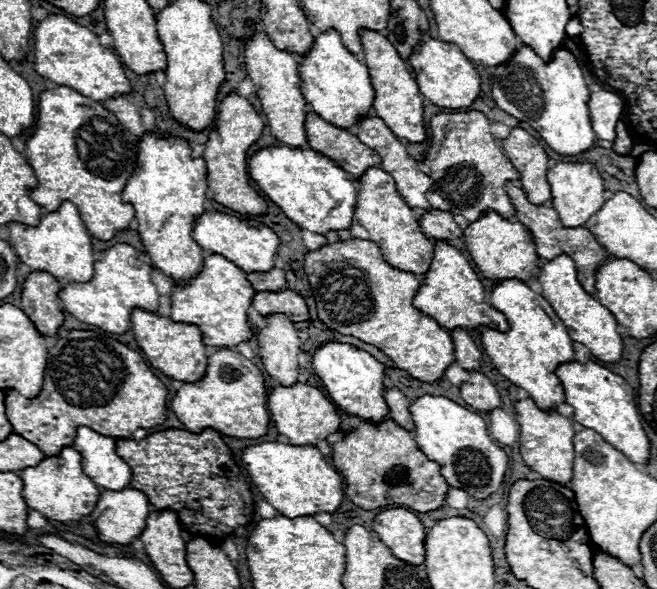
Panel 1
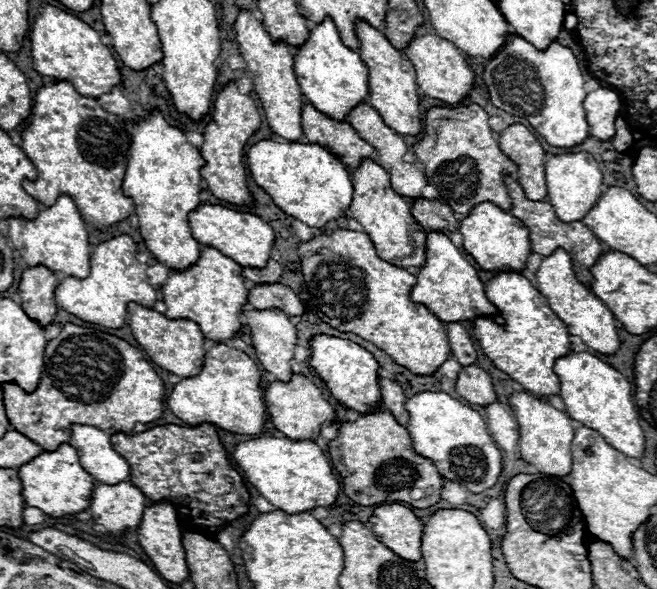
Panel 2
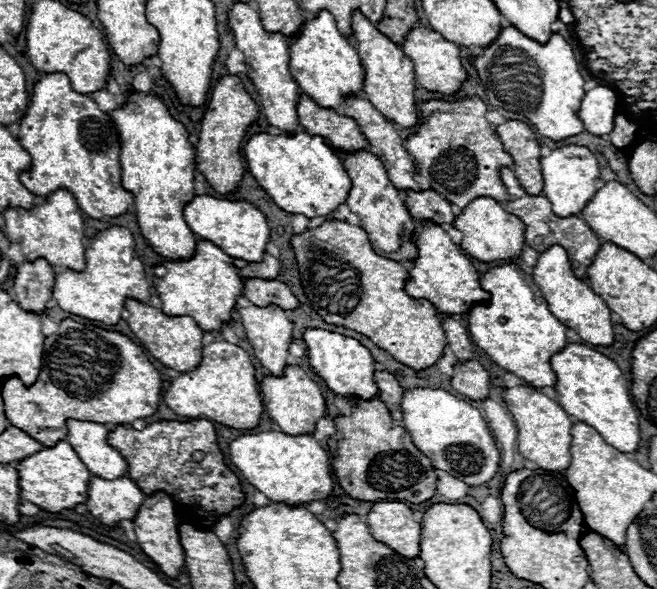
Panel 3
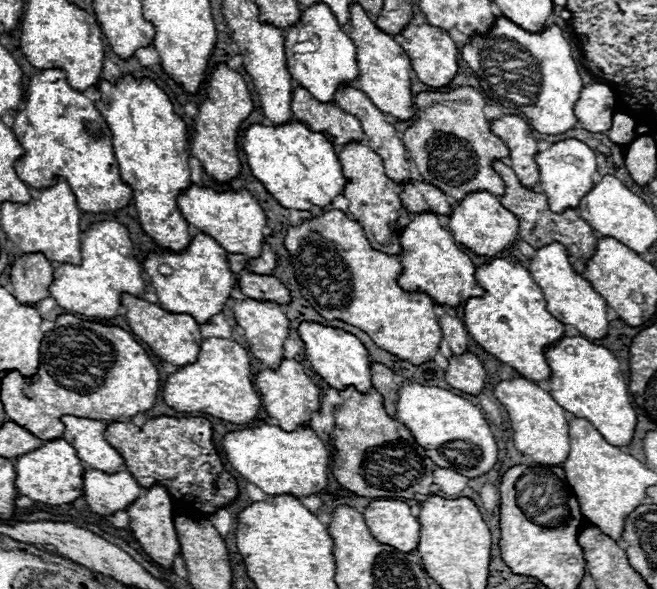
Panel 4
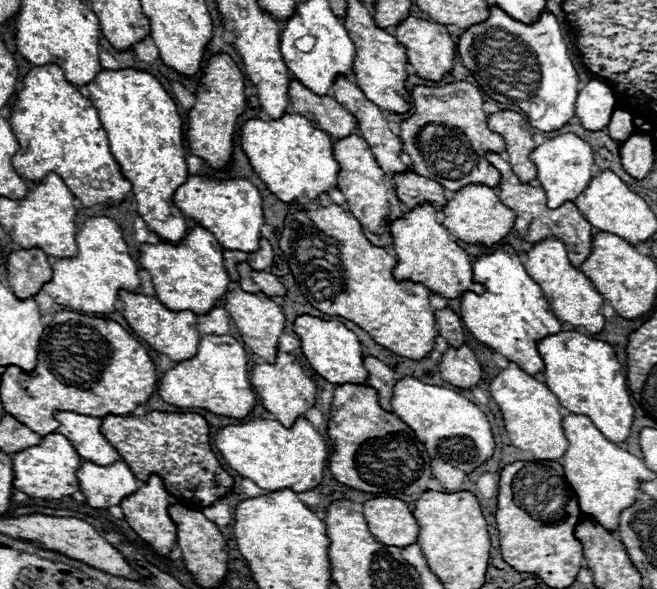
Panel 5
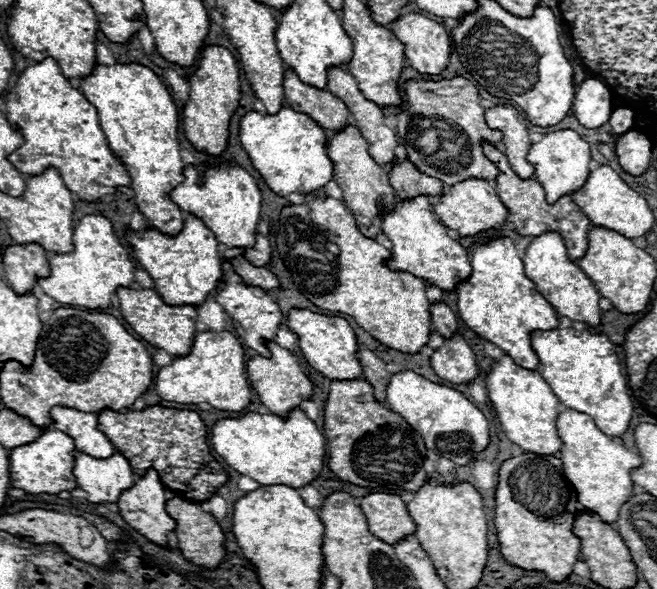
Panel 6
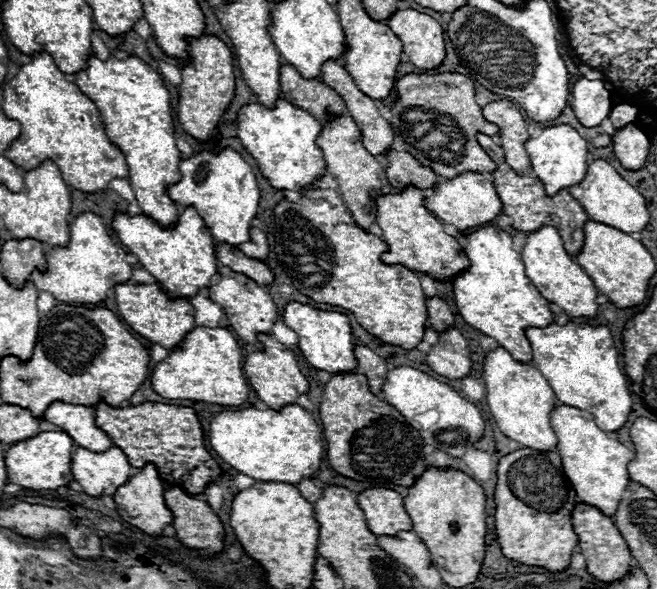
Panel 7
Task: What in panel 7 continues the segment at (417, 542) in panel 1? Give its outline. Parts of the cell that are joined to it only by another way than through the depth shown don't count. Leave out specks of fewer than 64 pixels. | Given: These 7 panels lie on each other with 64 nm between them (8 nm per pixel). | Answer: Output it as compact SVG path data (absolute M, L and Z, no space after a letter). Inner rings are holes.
M366 488L356 496L364 510L366 524L376 536L394 536L400 530L410 530L412 520L404 510L402 496L390 488Z

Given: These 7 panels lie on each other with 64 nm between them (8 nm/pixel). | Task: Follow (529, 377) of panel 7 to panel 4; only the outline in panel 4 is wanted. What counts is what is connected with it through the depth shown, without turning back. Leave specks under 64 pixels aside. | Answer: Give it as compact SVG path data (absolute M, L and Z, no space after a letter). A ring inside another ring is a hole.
M516 374L512 380L502 380L494 386L494 396L506 408L512 442L522 452L528 454L536 464L562 464L568 458L570 438L568 438L568 420L566 410L542 390L536 382Z

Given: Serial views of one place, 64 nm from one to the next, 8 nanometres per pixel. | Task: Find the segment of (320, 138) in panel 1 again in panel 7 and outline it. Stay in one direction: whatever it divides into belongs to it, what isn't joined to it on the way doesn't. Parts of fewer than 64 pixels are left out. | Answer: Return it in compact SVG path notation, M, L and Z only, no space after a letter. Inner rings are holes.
M292 64L280 66L280 92L288 102L304 108L318 120L326 118L326 110L334 114L346 114L342 98L330 86L320 80L302 78Z

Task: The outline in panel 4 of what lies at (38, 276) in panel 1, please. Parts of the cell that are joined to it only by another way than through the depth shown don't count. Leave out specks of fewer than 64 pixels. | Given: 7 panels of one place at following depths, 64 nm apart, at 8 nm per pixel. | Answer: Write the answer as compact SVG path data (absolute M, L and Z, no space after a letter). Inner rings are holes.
M42 252L22 254L14 258L10 268L12 294L22 304L36 306L38 300L48 296L48 284L52 284L54 266Z

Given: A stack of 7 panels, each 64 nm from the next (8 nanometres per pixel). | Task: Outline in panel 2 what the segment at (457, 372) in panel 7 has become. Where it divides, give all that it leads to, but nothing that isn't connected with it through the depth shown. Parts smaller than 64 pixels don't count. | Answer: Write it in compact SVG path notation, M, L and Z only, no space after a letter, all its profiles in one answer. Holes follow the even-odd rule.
M476 364L460 368L460 374L456 378L456 392L472 404L488 406L490 402L496 402L490 376Z

